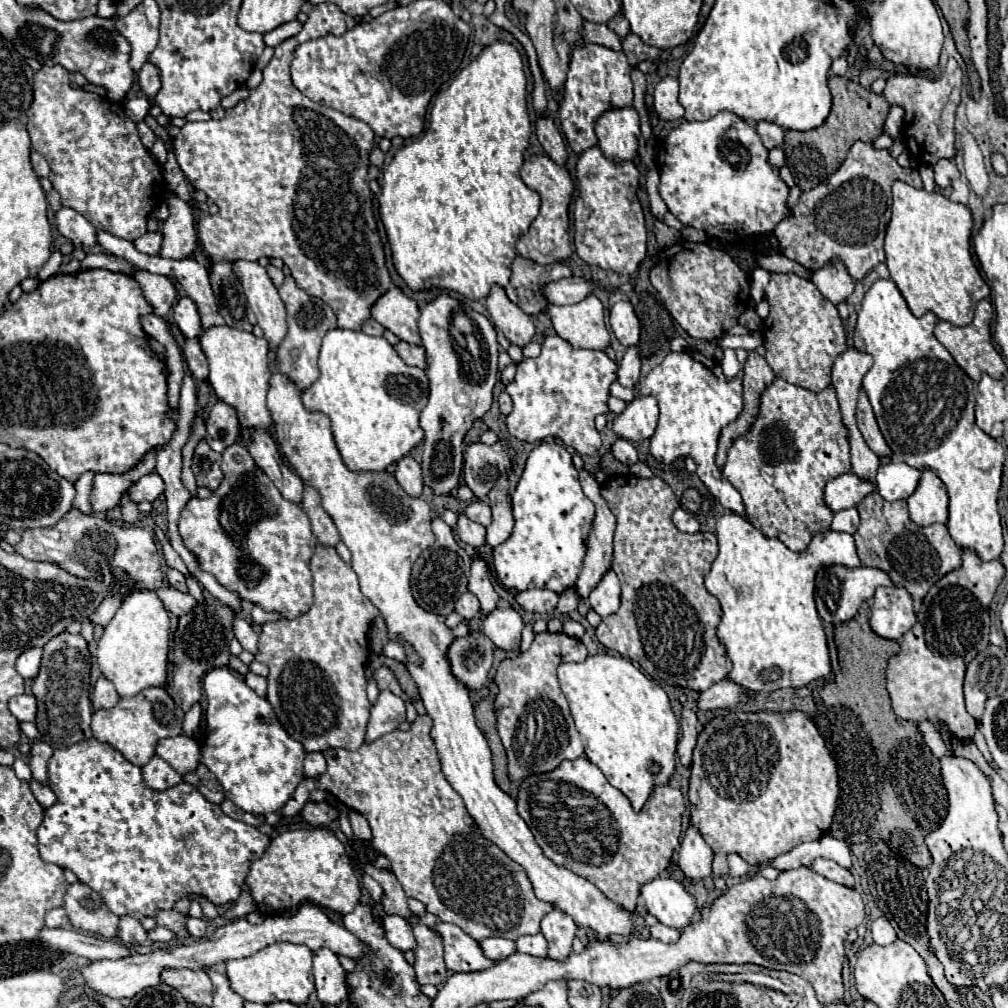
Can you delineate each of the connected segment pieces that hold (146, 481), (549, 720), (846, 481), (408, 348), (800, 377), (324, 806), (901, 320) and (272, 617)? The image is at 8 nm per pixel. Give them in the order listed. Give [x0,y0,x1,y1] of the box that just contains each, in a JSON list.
[[126,473,164,503],[494,631,588,781],[824,473,876,513],[396,341,426,369],[762,273,848,391],[302,801,340,827],[854,279,1004,561],[252,607,280,625]]

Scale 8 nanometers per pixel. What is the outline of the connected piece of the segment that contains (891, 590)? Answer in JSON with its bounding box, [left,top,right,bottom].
[870,585,916,639]

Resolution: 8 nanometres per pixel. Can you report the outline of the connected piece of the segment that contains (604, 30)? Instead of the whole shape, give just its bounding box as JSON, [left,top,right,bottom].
[580,21,622,51]

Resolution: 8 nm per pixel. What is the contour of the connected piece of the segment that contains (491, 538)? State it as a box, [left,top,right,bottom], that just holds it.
[486,475,514,547]

